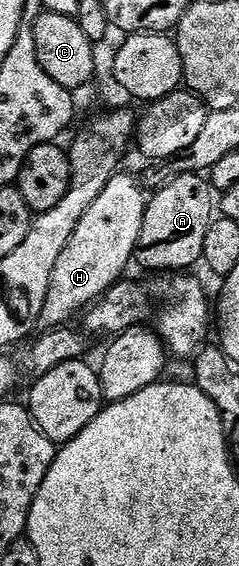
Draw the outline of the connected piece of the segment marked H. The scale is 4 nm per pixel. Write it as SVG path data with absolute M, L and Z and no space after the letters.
M117 172L106 184L106 189L90 204L86 216L78 220L74 236L66 244L58 264L50 276L50 292L46 292L46 304L42 308L40 326L44 330L55 330L71 323L72 317L97 302L108 289L125 277L124 269L133 265L138 232L142 232L146 193L132 174Z

